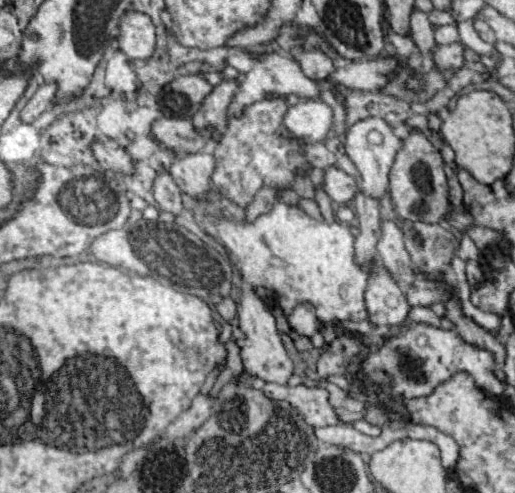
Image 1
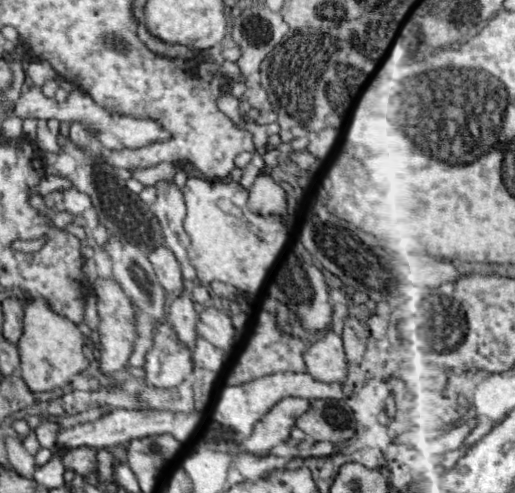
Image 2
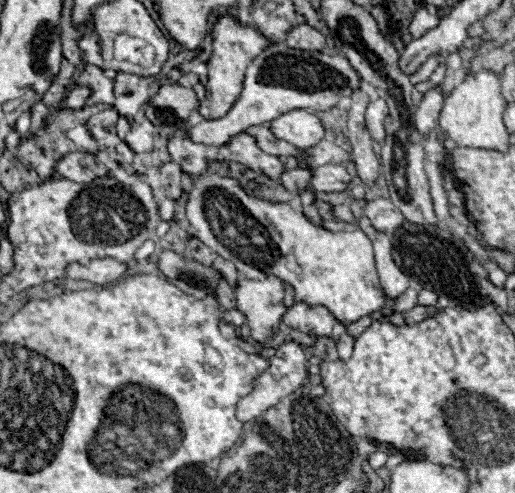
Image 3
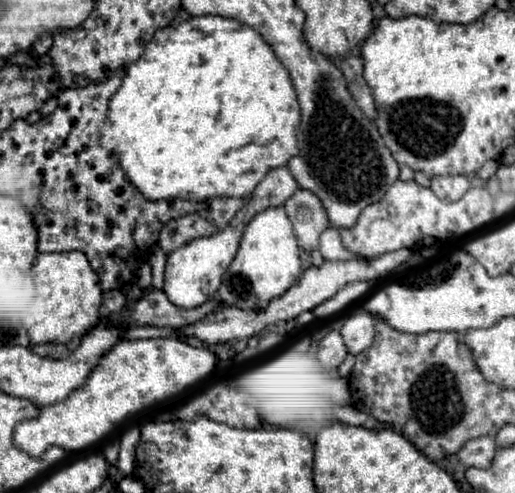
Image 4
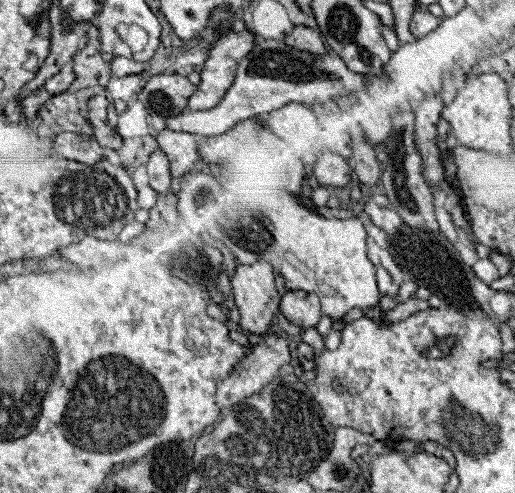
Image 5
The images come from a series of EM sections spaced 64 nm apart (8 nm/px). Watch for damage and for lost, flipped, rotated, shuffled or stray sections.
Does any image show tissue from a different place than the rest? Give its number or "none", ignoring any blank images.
4

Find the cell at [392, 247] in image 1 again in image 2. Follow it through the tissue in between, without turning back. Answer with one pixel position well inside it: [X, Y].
[165, 265]

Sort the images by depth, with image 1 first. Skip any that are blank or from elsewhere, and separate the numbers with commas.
1, 2, 5, 3

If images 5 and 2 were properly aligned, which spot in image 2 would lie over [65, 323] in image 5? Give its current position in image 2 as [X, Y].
[484, 199]

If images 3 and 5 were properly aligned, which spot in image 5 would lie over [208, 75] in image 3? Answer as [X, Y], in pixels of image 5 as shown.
[202, 63]

